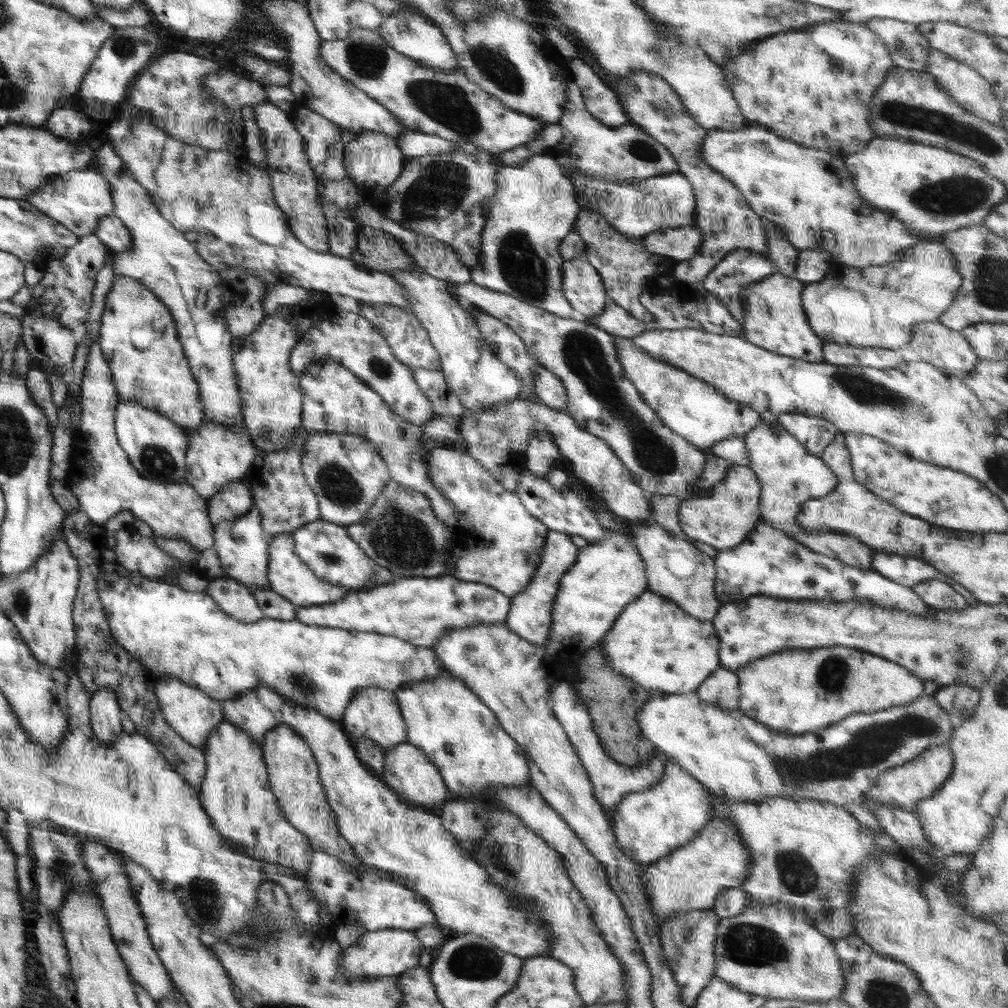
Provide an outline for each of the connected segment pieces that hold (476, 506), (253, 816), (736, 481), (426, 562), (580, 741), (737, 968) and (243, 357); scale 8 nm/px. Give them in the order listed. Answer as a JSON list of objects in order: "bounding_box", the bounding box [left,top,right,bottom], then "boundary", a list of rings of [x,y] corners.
[{"bounding_box":[428,450,548,597],"boundary":[[[431,450],[428,478],[452,502],[462,528],[474,530],[473,542],[464,543],[453,576],[491,586],[509,597],[520,594],[540,567],[548,527],[526,510],[515,492],[509,492],[480,462],[460,450]]]},{"bounding_box":[198,720,313,873],"boundary":[[[224,720],[208,736],[201,750],[206,768],[198,791],[202,808],[216,831],[257,861],[278,863],[306,873],[313,854],[310,839],[282,816],[276,795],[270,789],[262,744],[256,743],[244,729]]]},{"bounding_box":[678,466,762,551],"boundary":[[[730,466],[719,484],[708,492],[708,496],[688,499],[679,505],[678,522],[686,536],[698,542],[705,542],[717,551],[732,550],[740,542],[744,542],[744,538],[762,522],[759,510],[760,498],[761,487],[756,480],[756,474],[746,466]]]},{"bounding_box":[346,482,457,580],"boundary":[[[388,482],[362,520],[348,525],[346,529],[350,538],[370,560],[386,568],[396,580],[446,575],[445,558],[450,553],[450,547],[457,546],[452,544],[455,532],[434,516],[432,506],[422,494],[397,483]]]},{"bounding_box":[550,680,666,814],"boundary":[[[561,680],[552,686],[550,698],[554,716],[562,724],[570,743],[576,749],[576,755],[580,757],[580,761],[590,777],[590,783],[594,787],[594,797],[602,803],[602,807],[608,814],[627,794],[648,790],[660,782],[664,767],[666,767],[666,757],[660,752],[655,752],[653,757],[644,765],[631,767],[617,763],[602,747],[598,733],[594,731],[592,717],[590,717],[586,706],[583,706],[584,702],[578,697],[574,686]]]},{"bounding_box":[715,903,845,1002],"boundary":[[[773,903],[748,908],[742,915],[720,920],[716,936],[715,977],[742,992],[757,994],[768,998],[796,999],[819,1002],[832,998],[840,999],[844,990],[845,979],[842,961],[836,954],[833,940],[823,936],[801,915],[793,913],[784,904]]]},{"bounding_box":[231,305,302,452],"boundary":[[[280,305],[254,332],[234,337],[231,343],[244,428],[258,452],[278,452],[288,447],[301,426],[302,393],[299,378],[290,366],[290,353],[298,340],[294,321],[298,316],[292,312],[294,309]]]}]

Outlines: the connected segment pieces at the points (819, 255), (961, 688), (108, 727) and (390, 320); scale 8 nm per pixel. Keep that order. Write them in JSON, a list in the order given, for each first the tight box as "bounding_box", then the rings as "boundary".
[{"bounding_box":[794,248,831,284],"boundary":[[[824,248],[799,251],[794,278],[805,284],[822,280],[828,274],[831,256]]]},{"bounding_box":[933,685,980,725],"boundary":[[[966,685],[940,686],[933,696],[939,706],[954,718],[956,725],[967,721],[980,701],[979,689]]]},{"bounding_box":[91,687,125,743],"boundary":[[[104,687],[91,696],[92,733],[100,741],[112,743],[123,731],[120,721],[125,716],[114,689]]]},{"bounding_box":[358,303,441,370],"boundary":[[[362,303],[358,314],[368,319],[374,325],[374,328],[384,336],[386,342],[390,345],[390,349],[392,349],[392,353],[394,353],[394,357],[402,364],[411,369],[441,370],[438,351],[432,346],[426,329],[410,310],[398,308],[398,306],[392,306],[392,304]]]}]

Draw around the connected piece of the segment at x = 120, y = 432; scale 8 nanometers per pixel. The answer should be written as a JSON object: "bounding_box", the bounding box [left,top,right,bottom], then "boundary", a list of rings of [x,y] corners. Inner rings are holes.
{"bounding_box":[114,399,189,483],"boundary":[[[120,399],[114,414],[115,434],[130,462],[144,478],[152,483],[184,483],[185,457],[189,444],[188,433],[174,421],[152,408]]]}

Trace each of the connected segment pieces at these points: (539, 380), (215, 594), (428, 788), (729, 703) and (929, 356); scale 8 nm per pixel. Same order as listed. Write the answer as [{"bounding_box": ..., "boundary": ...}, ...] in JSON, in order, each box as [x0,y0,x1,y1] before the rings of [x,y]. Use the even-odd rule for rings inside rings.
[{"bounding_box":[534,366,566,411],"boundary":[[[538,366],[534,376],[534,392],[538,402],[556,410],[566,411],[566,388],[558,376]]]},{"bounding_box":[206,576,264,623],"boundary":[[[227,576],[210,579],[206,593],[233,619],[254,623],[264,617],[253,591]]]},{"bounding_box":[382,742,448,810],"boundary":[[[404,742],[386,751],[382,780],[396,795],[400,796],[400,800],[406,800],[409,806],[428,810],[436,806],[440,809],[442,804],[447,801],[448,787],[444,784],[444,779],[442,779],[442,775],[438,770],[439,768],[428,759],[428,755],[424,754],[422,750],[408,742]]]},{"bounding_box":[695,666,739,711],"boundary":[[[720,666],[700,686],[695,693],[705,704],[729,711],[739,709],[739,678],[735,671]]]},{"bounding_box":[909,320,980,379],"boundary":[[[939,320],[916,323],[909,345],[923,361],[961,379],[976,368],[980,359],[961,331],[952,330]]]}]

